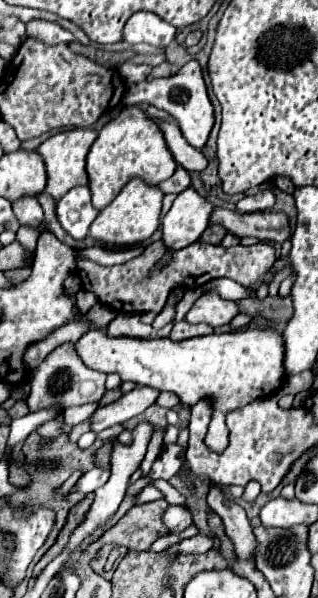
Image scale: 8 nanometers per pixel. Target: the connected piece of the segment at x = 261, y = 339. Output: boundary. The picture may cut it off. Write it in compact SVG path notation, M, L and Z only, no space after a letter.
M97 302L89 312L81 314L83 322L89 324L89 330L77 340L77 352L81 360L93 370L99 370L105 374L117 372L121 380L131 380L139 386L151 386L157 390L175 392L181 402L191 404L191 406L195 404L195 400L199 400L199 396L211 396L223 402L223 410L215 410L215 416L211 418L211 424L209 424L209 432L205 436L205 444L213 452L223 452L227 448L229 430L225 426L223 416L239 408L239 404L247 404L259 396L273 394L283 380L283 374L285 374L283 372L283 338L275 330L245 328L237 332L213 332L209 336L199 336L199 338L189 338L189 340L179 340L179 342L173 342L171 338L131 338L131 336L111 338L107 334L107 326L115 318L115 314L117 312L113 312L101 302Z

